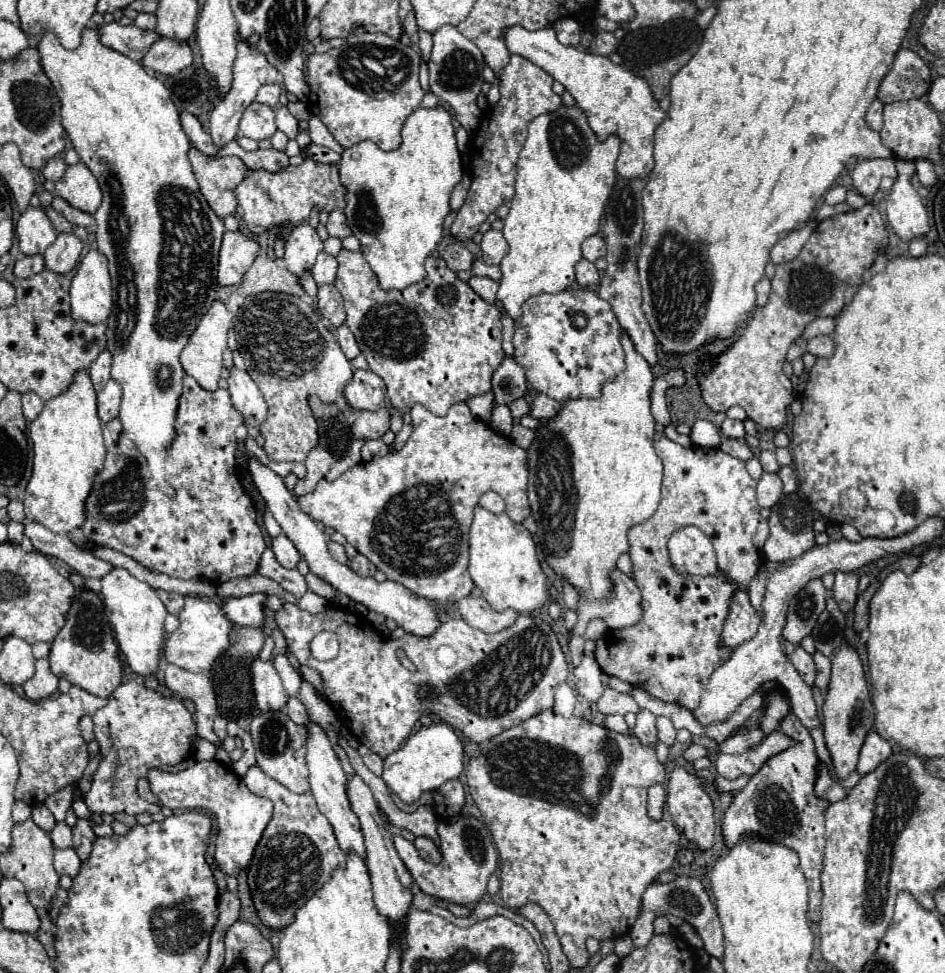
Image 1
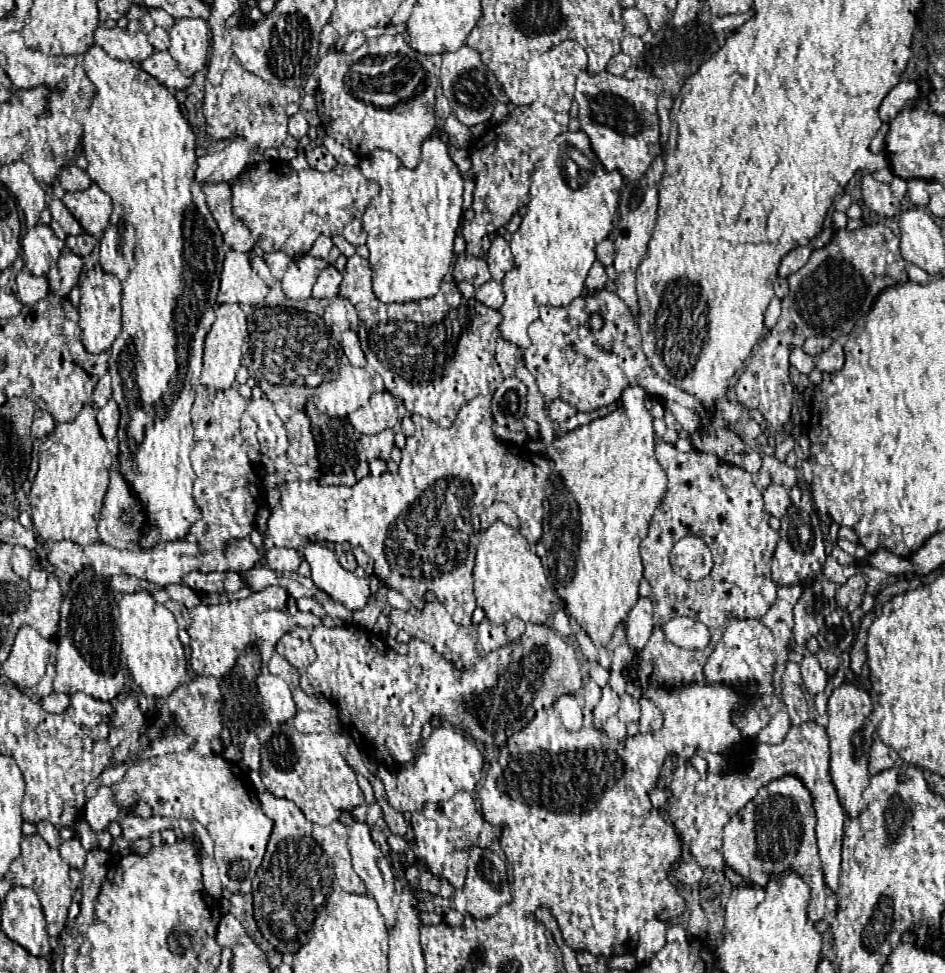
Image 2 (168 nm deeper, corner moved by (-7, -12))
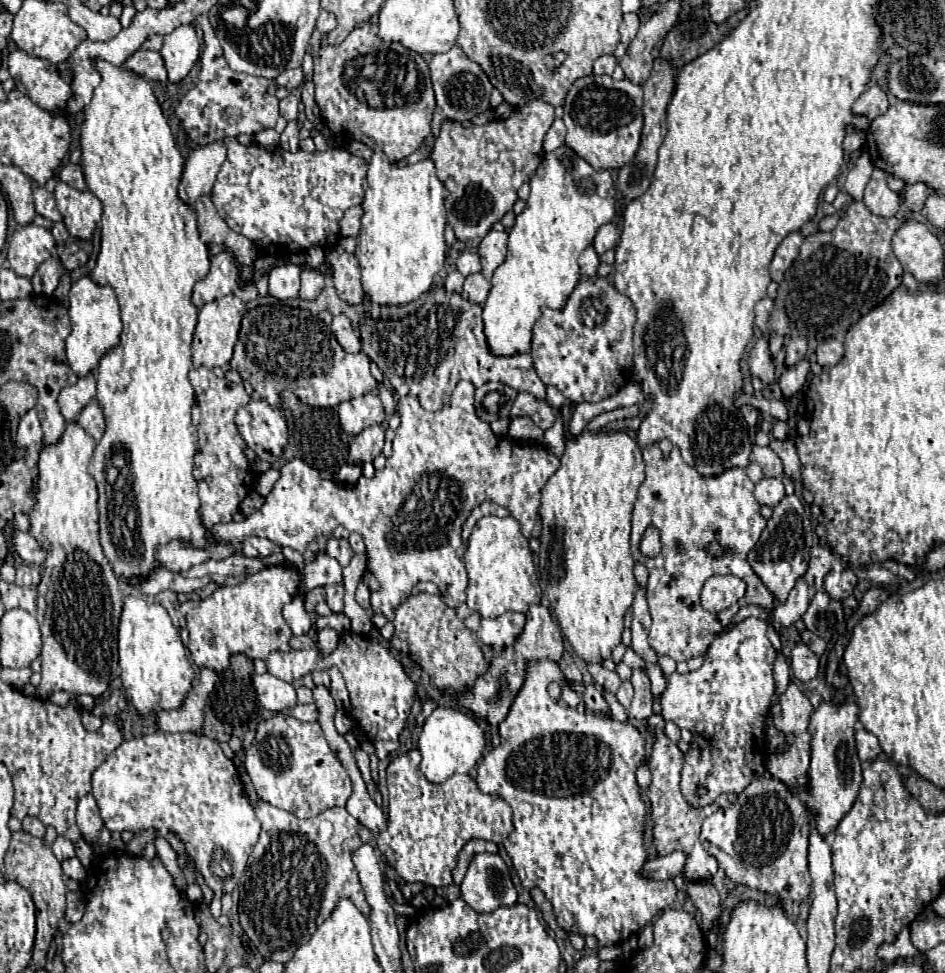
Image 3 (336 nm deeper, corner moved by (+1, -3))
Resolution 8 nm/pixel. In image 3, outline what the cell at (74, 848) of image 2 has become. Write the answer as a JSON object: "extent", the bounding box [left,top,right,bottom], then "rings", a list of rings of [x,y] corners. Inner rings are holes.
{"extent":[52,837,74,861],"rings":[[[56,837],[56,841],[52,843],[52,851],[54,851],[58,861],[72,859],[74,857],[74,843],[70,839],[66,839],[66,837]]]}

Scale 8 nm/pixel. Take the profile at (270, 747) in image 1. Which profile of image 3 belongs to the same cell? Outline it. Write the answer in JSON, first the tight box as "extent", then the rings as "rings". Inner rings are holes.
{"extent":[244,713,350,819],"rings":[[[278,713],[258,725],[244,765],[262,801],[300,819],[316,817],[330,807],[344,807],[350,797],[350,777],[330,751],[320,725],[302,723],[286,713]]]}

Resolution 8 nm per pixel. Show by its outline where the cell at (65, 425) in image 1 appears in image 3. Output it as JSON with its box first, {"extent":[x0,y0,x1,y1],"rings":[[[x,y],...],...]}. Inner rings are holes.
{"extent":[30,423,124,699],"rings":[[[68,423],[62,439],[56,443],[56,445],[48,445],[40,451],[40,461],[38,461],[38,479],[36,479],[36,505],[30,513],[30,523],[32,523],[32,529],[30,529],[30,535],[48,551],[46,555],[46,561],[44,561],[44,571],[42,571],[42,581],[38,585],[38,623],[40,623],[40,631],[42,631],[42,653],[40,653],[40,659],[42,659],[42,681],[38,685],[38,695],[42,699],[48,699],[54,691],[68,691],[72,695],[80,695],[80,693],[86,693],[86,695],[92,695],[92,697],[100,697],[110,681],[116,677],[116,665],[118,665],[118,623],[120,623],[120,613],[122,613],[122,599],[124,599],[124,591],[120,587],[120,581],[114,577],[112,573],[112,567],[110,563],[106,561],[104,553],[102,553],[102,547],[98,543],[98,493],[96,493],[96,483],[92,479],[92,475],[88,473],[88,463],[90,463],[90,455],[94,453],[94,447],[96,447],[96,441],[90,439],[90,435],[86,435],[78,423]]]}

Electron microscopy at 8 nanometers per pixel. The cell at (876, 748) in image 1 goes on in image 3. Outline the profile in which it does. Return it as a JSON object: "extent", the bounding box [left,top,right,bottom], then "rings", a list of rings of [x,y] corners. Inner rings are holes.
{"extent":[856,725,882,761],"rings":[[[860,725],[856,729],[856,753],[858,753],[860,761],[872,761],[882,753],[878,739],[872,733],[868,733],[866,729],[862,729]]]}

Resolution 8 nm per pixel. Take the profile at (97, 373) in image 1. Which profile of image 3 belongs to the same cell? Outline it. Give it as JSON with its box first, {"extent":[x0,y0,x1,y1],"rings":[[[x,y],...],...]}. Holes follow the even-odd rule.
{"extent":[58,373,96,421],"rings":[[[90,373],[88,377],[78,379],[74,385],[64,387],[58,395],[58,407],[66,421],[76,421],[80,411],[94,399],[96,395],[96,377]]]}

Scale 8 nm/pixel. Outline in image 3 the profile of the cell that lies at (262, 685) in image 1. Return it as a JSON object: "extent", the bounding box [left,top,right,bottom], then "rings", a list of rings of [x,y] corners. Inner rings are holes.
{"extent":[252,673,296,711],"rings":[[[264,673],[264,675],[252,675],[252,683],[256,687],[260,705],[270,711],[284,711],[292,709],[296,705],[296,691],[290,683]]]}

